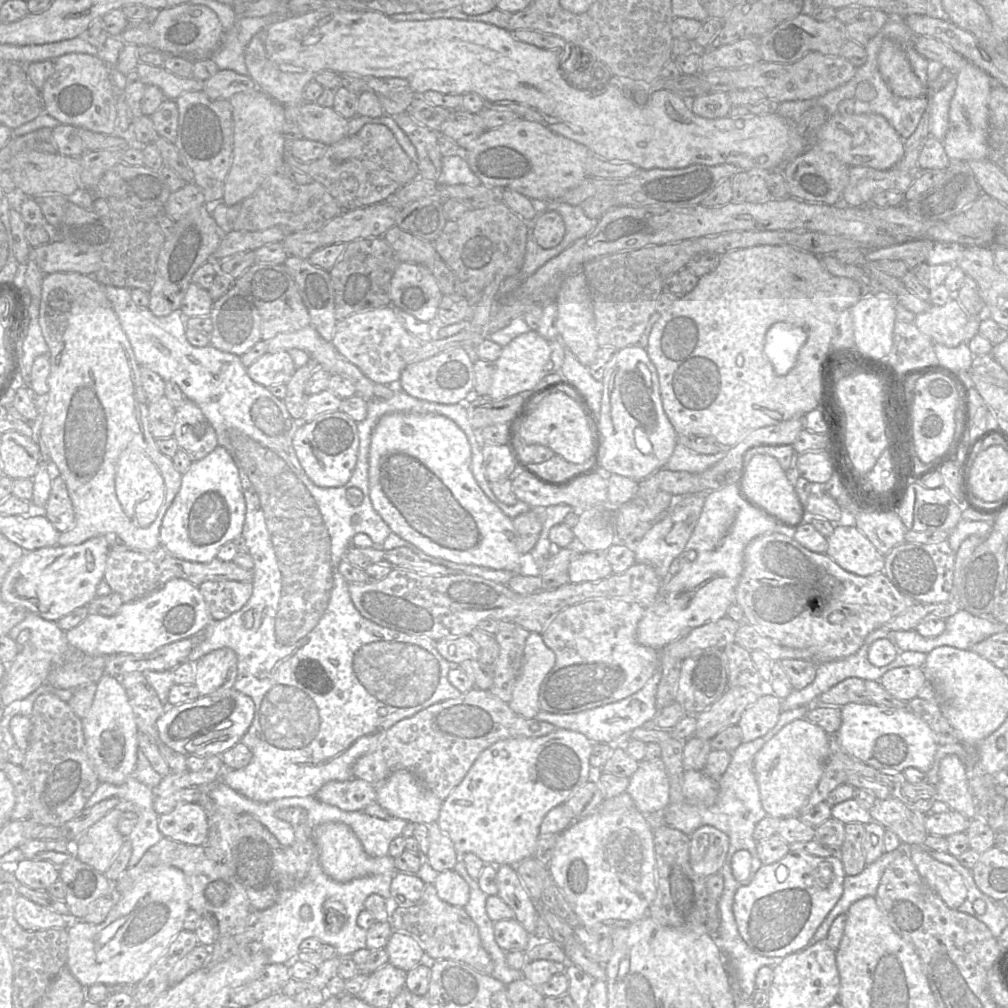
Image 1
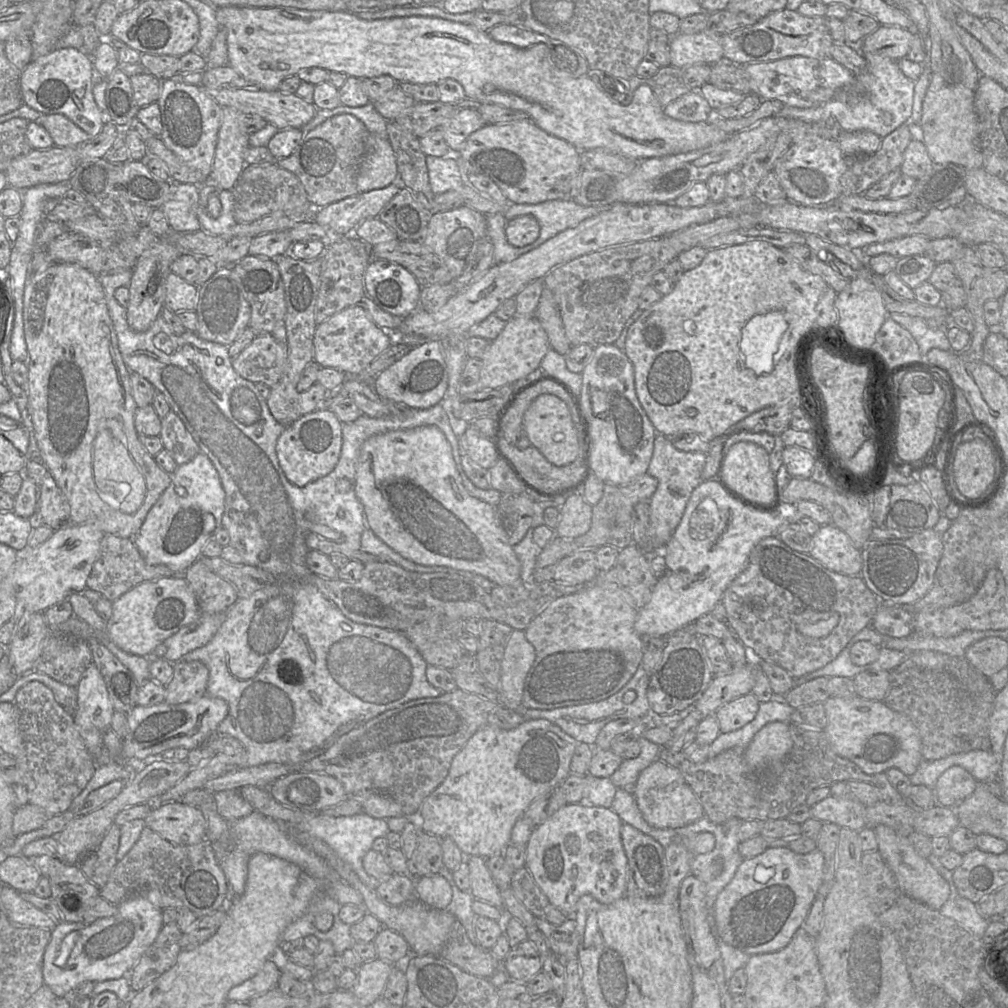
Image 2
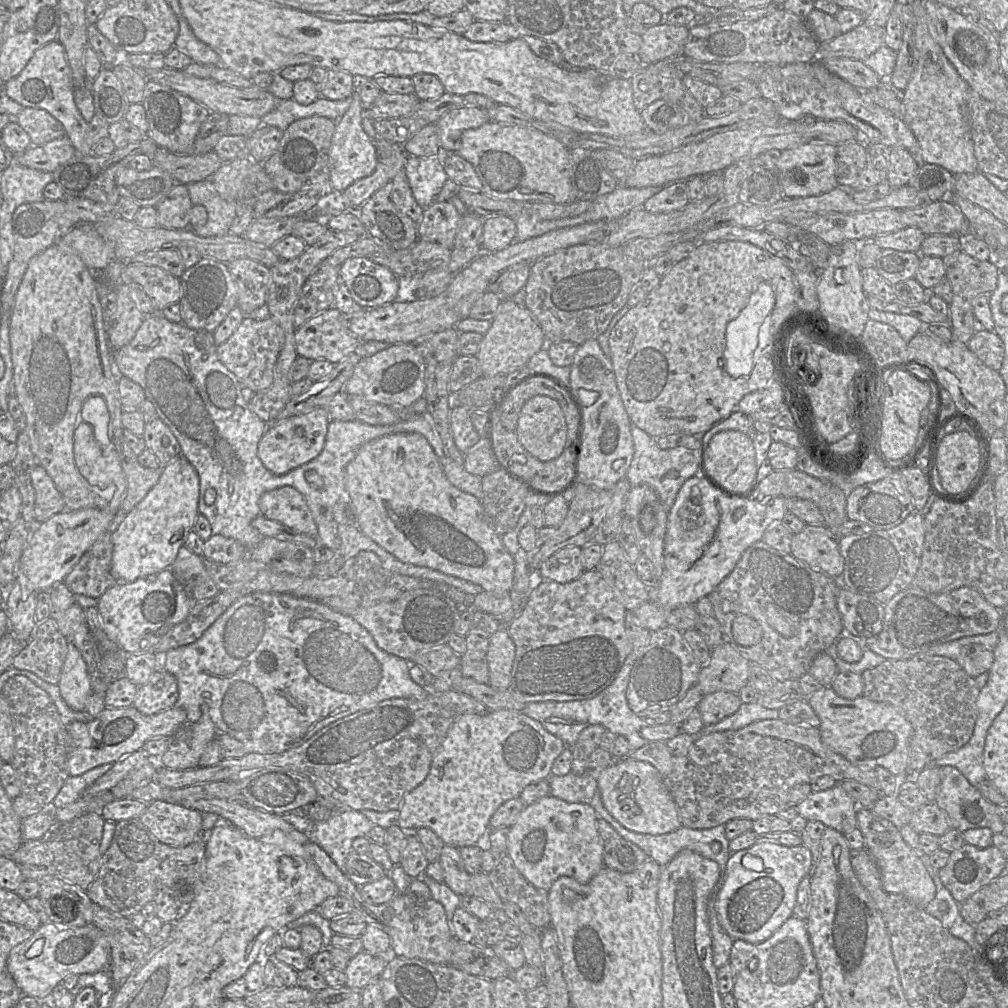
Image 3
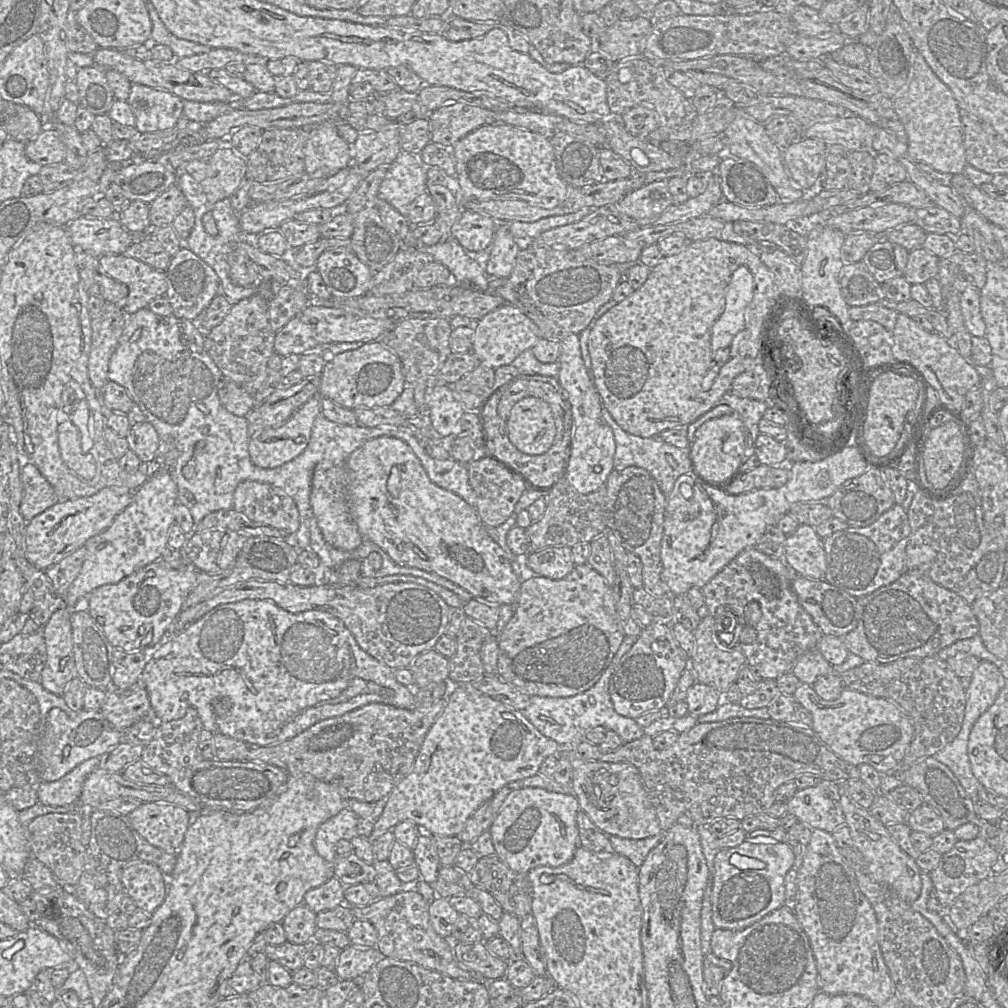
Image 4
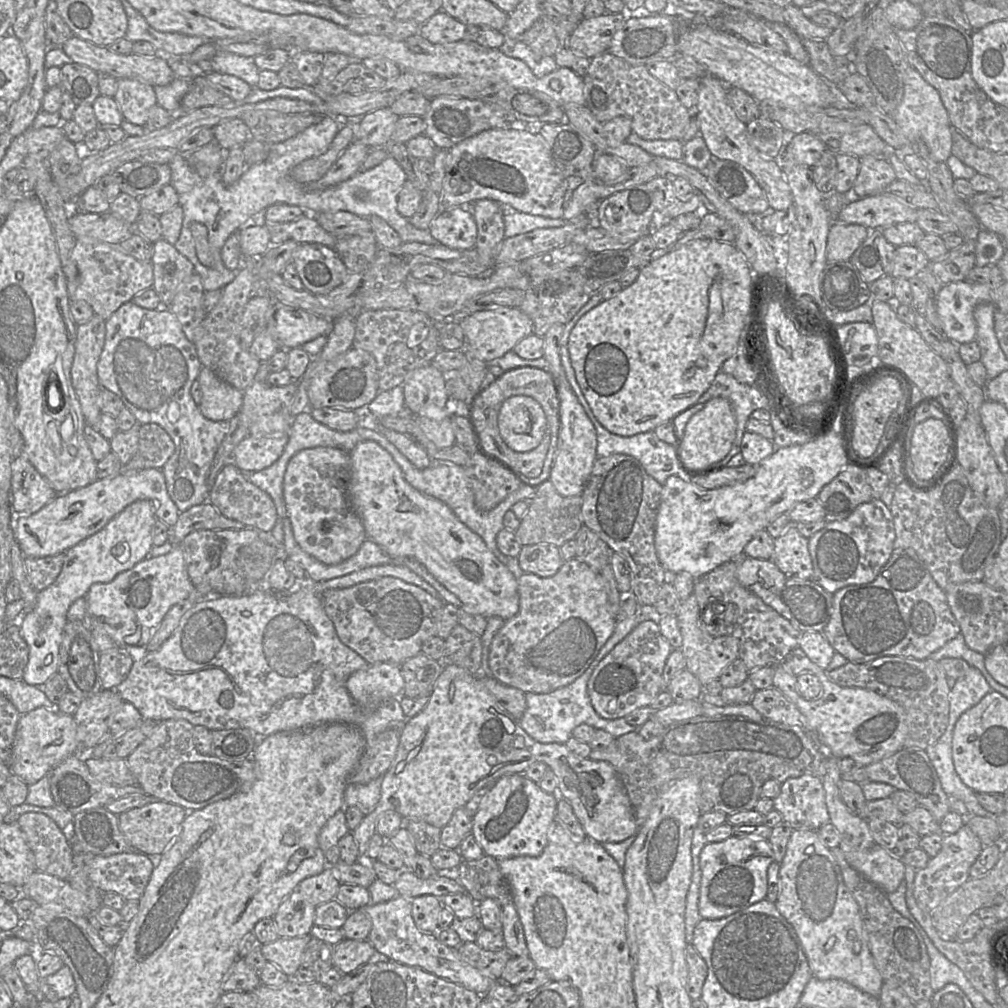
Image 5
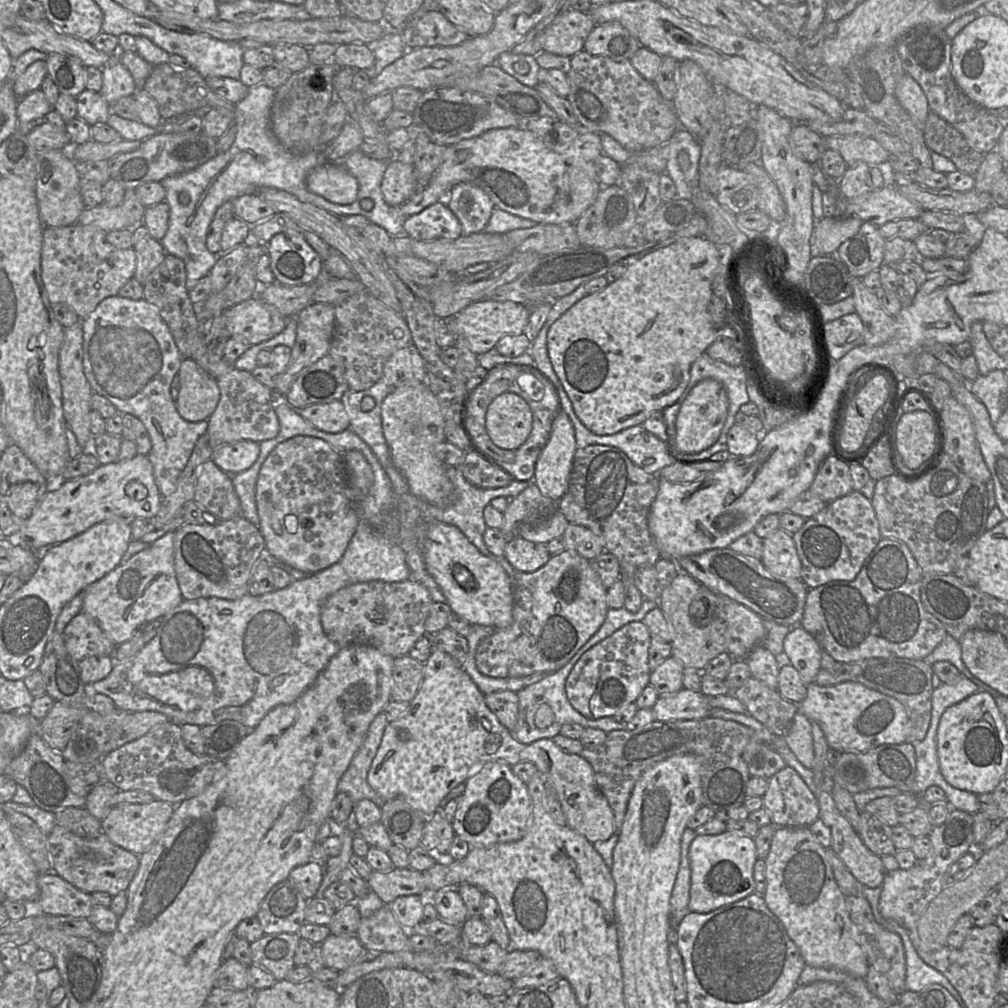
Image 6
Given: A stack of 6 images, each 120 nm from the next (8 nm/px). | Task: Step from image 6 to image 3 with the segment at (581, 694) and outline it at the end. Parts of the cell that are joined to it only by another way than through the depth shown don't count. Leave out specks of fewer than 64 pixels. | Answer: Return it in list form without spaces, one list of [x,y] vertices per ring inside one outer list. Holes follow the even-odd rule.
[[[668,625],[652,631],[648,644],[638,652],[630,672],[626,699],[630,709],[640,717],[669,712],[697,679],[702,665],[689,649],[682,631]]]

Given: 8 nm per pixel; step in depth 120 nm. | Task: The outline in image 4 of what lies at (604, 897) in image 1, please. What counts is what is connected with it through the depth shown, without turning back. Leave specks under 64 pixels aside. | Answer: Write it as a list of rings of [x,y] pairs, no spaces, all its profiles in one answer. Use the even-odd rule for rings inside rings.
[[[537,787],[513,789],[489,829],[497,856],[523,875],[539,866],[567,864],[581,846],[576,823],[579,810],[578,799],[573,793],[557,793]]]

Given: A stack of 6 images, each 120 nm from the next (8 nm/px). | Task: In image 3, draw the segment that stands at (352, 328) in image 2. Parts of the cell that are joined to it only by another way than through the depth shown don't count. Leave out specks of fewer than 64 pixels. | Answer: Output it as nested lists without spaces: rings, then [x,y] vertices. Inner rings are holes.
[[[336,308],[318,313],[295,332],[298,356],[337,364],[362,341],[350,330],[348,317]]]

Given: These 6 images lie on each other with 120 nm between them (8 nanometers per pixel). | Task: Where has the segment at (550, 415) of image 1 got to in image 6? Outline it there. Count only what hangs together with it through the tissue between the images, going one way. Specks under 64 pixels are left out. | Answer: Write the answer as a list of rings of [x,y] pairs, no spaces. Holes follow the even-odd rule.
[[[505,392],[490,403],[486,413],[486,430],[497,447],[515,450],[529,437],[532,421],[529,404],[519,395]]]

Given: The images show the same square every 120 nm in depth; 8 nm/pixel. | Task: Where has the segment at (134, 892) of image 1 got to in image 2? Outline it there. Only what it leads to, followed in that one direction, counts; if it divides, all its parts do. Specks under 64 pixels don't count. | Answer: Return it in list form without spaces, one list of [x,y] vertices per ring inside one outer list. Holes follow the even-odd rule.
[[[141,895],[124,900],[117,912],[110,917],[98,919],[93,923],[58,922],[51,930],[51,939],[43,955],[43,981],[59,997],[73,995],[74,989],[83,982],[101,982],[126,977],[141,956],[154,944],[164,925],[163,909]]]

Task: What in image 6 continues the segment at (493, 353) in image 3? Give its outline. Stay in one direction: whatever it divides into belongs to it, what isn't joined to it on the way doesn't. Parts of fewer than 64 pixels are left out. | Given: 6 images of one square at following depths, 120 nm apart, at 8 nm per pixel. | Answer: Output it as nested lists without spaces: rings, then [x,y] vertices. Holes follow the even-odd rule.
[[[482,299],[466,306],[455,315],[455,321],[460,326],[470,349],[476,355],[484,354],[495,347],[505,336],[523,334],[530,316],[530,307],[512,301],[493,301]]]

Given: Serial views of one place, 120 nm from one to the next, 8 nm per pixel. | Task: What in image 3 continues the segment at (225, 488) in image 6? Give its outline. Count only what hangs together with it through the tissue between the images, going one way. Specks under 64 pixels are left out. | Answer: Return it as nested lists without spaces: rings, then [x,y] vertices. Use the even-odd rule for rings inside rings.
[[[284,486],[262,494],[260,514],[300,533],[317,537],[318,528],[304,497],[293,487]]]

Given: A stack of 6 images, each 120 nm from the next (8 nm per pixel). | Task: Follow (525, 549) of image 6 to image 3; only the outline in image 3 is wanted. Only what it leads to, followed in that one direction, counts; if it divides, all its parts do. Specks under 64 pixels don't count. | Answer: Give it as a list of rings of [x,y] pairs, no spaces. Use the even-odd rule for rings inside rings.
[[[569,546],[546,559],[537,572],[542,579],[568,583],[577,579],[584,570],[582,548]]]

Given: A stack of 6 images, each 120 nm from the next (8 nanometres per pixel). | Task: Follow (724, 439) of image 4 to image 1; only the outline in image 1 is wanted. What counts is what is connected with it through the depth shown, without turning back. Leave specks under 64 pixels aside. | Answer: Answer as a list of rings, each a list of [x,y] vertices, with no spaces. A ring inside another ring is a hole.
[[[767,454],[754,455],[746,464],[742,474],[744,492],[755,502],[787,522],[801,524],[807,514],[794,486],[789,482],[778,460]]]

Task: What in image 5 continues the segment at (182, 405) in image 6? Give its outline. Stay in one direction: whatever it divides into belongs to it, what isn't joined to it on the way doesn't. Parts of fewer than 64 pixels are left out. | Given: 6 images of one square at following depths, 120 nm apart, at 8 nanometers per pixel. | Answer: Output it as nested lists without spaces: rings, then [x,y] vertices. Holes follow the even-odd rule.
[[[202,366],[197,382],[201,390],[198,404],[202,415],[212,421],[227,421],[236,417],[243,403],[243,392],[221,380]]]

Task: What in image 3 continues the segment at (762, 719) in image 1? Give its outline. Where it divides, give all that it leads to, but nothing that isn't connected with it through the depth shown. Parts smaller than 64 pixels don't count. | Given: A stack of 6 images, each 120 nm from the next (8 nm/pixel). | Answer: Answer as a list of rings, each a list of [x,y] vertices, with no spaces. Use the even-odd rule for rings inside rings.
[[[717,691],[703,696],[697,709],[704,725],[716,724],[734,714],[743,704],[736,693]]]

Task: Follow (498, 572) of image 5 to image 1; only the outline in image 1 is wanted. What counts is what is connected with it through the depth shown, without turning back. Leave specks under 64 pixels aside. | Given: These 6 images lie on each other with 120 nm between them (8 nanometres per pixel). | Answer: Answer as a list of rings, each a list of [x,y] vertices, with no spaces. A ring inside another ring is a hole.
[[[391,412],[384,415],[375,427],[369,447],[368,476],[369,497],[375,511],[395,533],[411,543],[424,553],[451,562],[481,566],[496,570],[507,570],[514,574],[524,573],[526,556],[518,548],[518,538],[513,519],[507,516],[494,502],[492,502],[478,485],[471,470],[472,451],[465,432],[451,419],[438,414],[417,415],[407,412]]]

